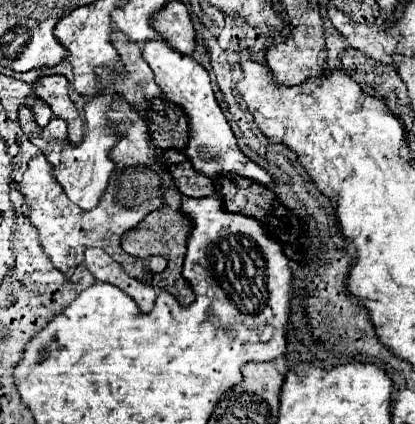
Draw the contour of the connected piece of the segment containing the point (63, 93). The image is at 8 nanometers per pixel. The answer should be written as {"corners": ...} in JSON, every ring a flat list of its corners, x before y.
{"corners":[[46,75,34,83,34,89,52,107,52,113,68,123,68,139,78,145,82,141,82,119,68,95,68,79,64,75]]}

